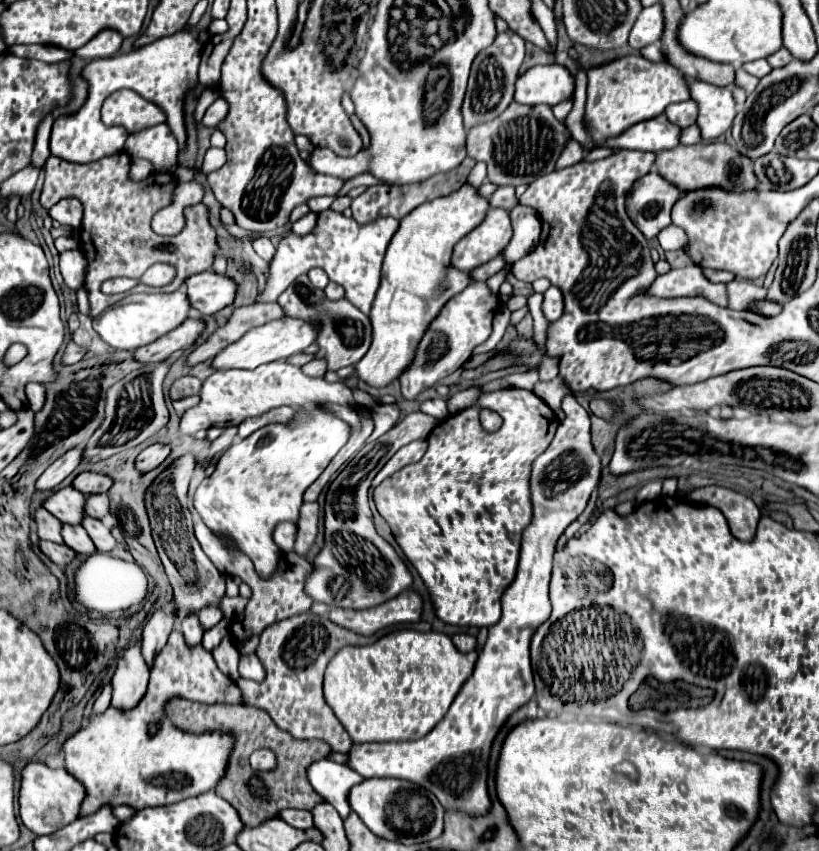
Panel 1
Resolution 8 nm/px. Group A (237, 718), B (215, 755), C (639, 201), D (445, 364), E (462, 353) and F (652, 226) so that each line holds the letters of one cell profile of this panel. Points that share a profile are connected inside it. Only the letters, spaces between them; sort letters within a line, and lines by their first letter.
A
B
C F
D E

